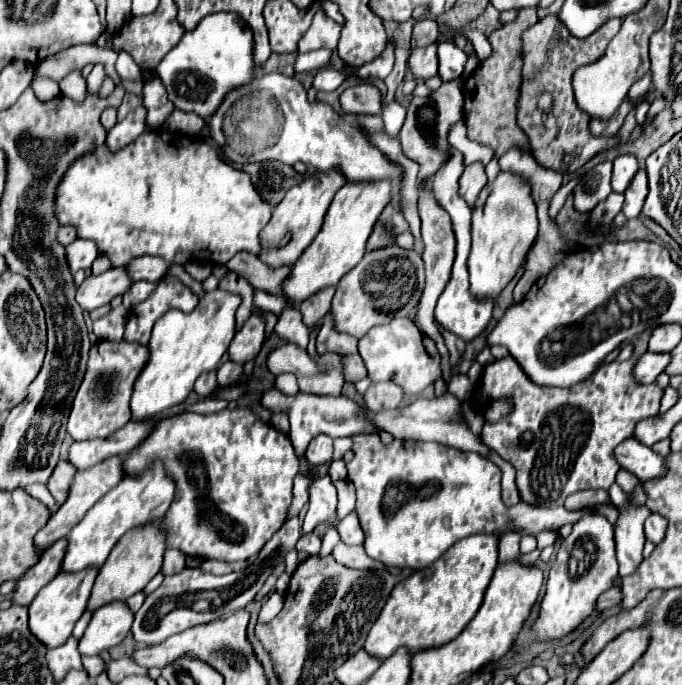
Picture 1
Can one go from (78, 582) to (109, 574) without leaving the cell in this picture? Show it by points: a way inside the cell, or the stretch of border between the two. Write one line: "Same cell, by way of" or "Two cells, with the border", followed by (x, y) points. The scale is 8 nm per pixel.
Two cells, with the border (87, 609), (87, 604), (96, 577), (98, 576), (99, 568)

